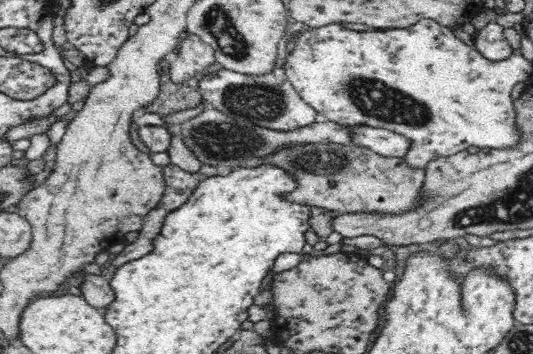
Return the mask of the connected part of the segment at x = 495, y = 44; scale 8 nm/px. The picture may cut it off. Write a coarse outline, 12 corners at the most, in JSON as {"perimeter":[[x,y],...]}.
{"perimeter":[[488,23],[474,39],[476,51],[490,61],[514,54],[498,23]]}

